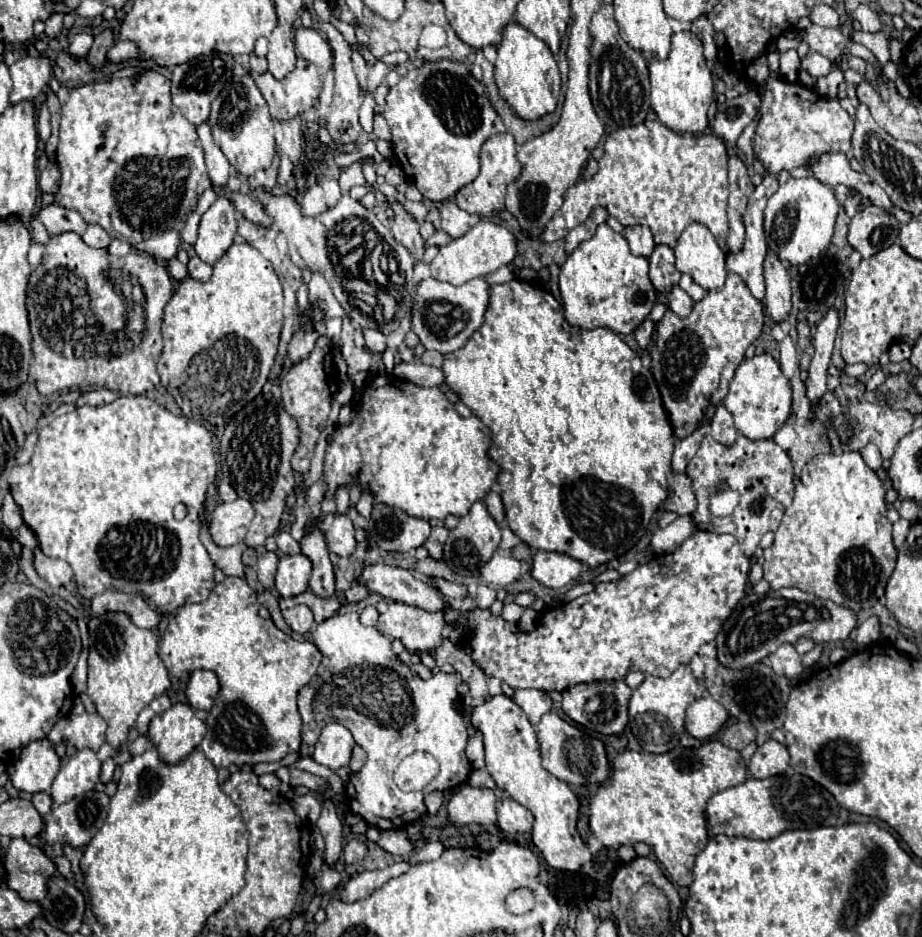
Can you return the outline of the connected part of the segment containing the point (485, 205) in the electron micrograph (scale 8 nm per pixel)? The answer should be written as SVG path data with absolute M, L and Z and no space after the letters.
M495 134L481 148L481 174L471 184L457 190L457 194L453 196L453 202L469 214L477 214L481 218L499 218L501 210L505 210L507 186L519 176L519 172L521 172L521 164L515 158L513 136L511 134Z

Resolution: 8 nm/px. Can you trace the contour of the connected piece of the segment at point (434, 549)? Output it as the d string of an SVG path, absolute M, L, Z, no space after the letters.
M435 526L433 530L431 530L431 536L429 536L429 540L425 542L425 548L429 550L429 556L431 558L441 558L443 556L443 544L445 544L445 540L447 540L447 528L443 528L443 526Z

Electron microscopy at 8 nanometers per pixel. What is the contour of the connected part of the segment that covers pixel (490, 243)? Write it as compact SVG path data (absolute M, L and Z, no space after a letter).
M481 220L475 228L471 228L465 236L451 240L449 244L441 246L437 256L431 262L431 276L439 282L449 282L453 286L461 286L473 278L485 278L487 274L499 270L501 266L511 264L515 258L515 238L513 234L491 220Z

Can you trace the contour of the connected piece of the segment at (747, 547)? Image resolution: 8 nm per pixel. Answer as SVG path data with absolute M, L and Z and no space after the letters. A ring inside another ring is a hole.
M709 434L703 438L697 454L687 466L687 474L693 478L693 492L697 496L697 510L691 514L693 522L701 530L711 532L729 532L733 534L741 550L747 558L751 558L759 546L759 540L765 532L775 532L785 514L785 508L793 500L793 466L783 448L779 448L773 440L747 440L745 436L737 436L731 446L723 446L713 440ZM719 488L737 490L739 506L727 518L717 518L709 512L709 496Z

